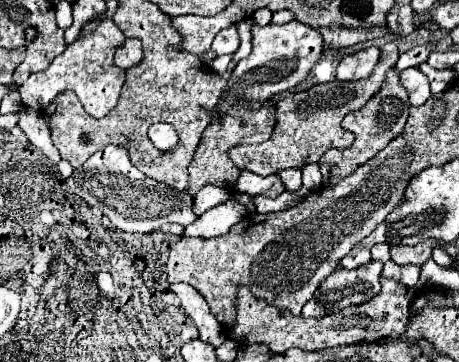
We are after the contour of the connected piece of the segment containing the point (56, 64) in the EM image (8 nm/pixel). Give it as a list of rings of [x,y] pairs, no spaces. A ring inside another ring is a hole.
[[[103,18],[91,36],[85,36],[83,40],[75,40],[71,46],[65,48],[63,54],[59,54],[49,64],[47,70],[43,70],[39,74],[31,74],[27,78],[27,82],[19,86],[23,104],[37,108],[37,110],[45,110],[59,92],[73,90],[79,96],[87,114],[91,114],[95,118],[107,116],[115,108],[117,98],[121,94],[121,86],[125,82],[125,72],[113,64],[115,48],[121,46],[123,40],[125,40],[125,36],[117,28],[117,24],[111,18]]]

